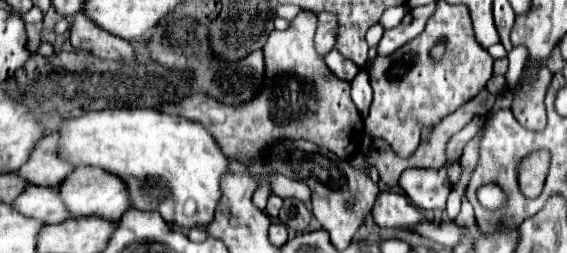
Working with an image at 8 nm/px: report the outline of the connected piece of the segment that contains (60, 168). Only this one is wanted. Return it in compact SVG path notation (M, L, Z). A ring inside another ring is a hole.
M48 132L38 140L34 146L34 152L30 154L28 164L24 164L18 170L18 176L22 174L24 180L30 180L30 184L36 186L56 186L60 184L72 170L72 166L66 160L60 160L56 156L56 142L58 136L54 132Z

